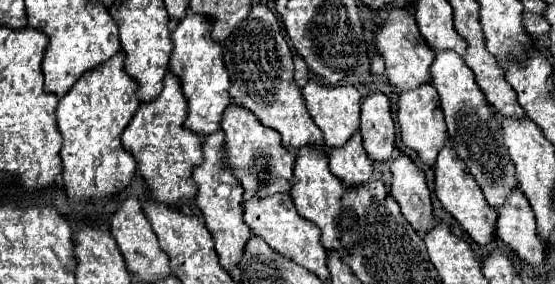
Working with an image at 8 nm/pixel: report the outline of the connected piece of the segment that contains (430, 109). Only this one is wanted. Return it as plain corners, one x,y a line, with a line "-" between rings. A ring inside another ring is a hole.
425,83
413,91
403,91
399,95
399,111
397,111
397,119
399,119
399,127
401,127
401,139
407,147
415,149
415,153
419,155
419,159
433,167
437,153
441,151
441,147
445,145
445,137
447,137
447,127
445,127
445,119
441,113
441,105
439,105
439,95
435,91
435,87
431,83

